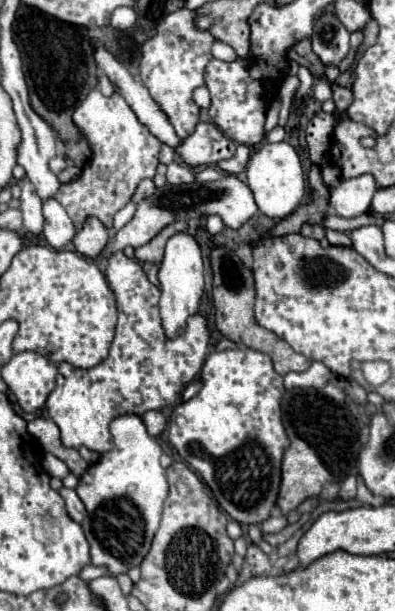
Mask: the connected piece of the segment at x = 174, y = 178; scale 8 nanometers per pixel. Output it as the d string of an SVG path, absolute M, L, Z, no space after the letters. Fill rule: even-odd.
M172 162L172 164L168 164L166 178L170 184L190 184L194 180L194 174L188 166L184 166L180 162Z

